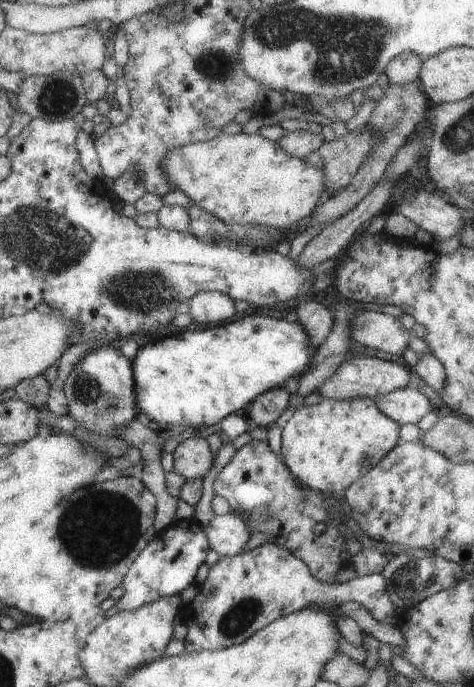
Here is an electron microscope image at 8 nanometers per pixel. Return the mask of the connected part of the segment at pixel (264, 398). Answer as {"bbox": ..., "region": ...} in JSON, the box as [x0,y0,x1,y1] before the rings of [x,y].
{"bbox":[246,385,289,428],"region":[[[285,385],[258,394],[249,404],[249,413],[246,419],[250,426],[265,428],[271,422],[275,422],[287,407],[289,395]]]}

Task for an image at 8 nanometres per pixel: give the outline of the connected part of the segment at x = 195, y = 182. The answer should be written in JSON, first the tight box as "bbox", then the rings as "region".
{"bbox":[159,133,324,230],"region":[[[219,133],[205,142],[194,142],[171,148],[159,162],[159,168],[174,190],[183,192],[203,212],[215,216],[227,224],[273,226],[279,230],[288,229],[293,222],[302,223],[318,206],[317,201],[324,193],[323,172],[303,158],[289,156],[281,150],[276,141],[254,134]]]}

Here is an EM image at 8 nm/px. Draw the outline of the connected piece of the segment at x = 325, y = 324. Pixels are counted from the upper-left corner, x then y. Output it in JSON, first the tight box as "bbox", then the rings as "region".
{"bbox":[295,299,332,348],"region":[[[300,299],[295,308],[295,316],[303,327],[303,332],[307,334],[311,346],[316,348],[327,338],[332,327],[332,316],[323,304]]]}

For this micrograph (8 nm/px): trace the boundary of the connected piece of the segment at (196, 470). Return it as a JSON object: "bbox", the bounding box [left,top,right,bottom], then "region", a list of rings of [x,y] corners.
{"bbox":[172,432,213,479],"region":[[[203,432],[181,441],[172,452],[172,457],[172,469],[186,479],[203,479],[213,464],[213,454]]]}

